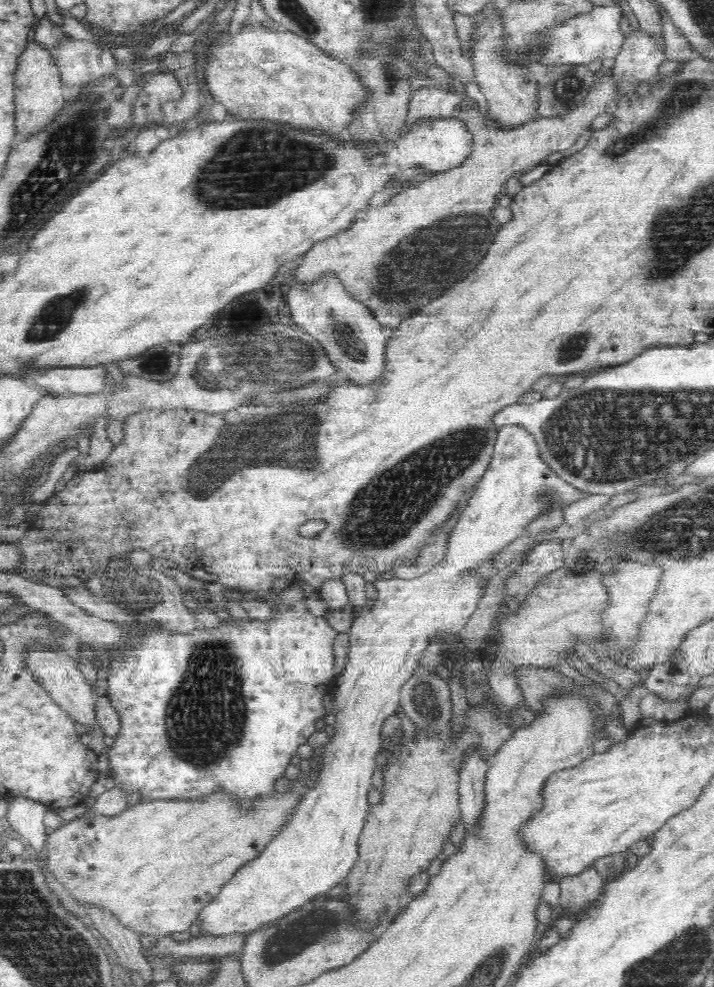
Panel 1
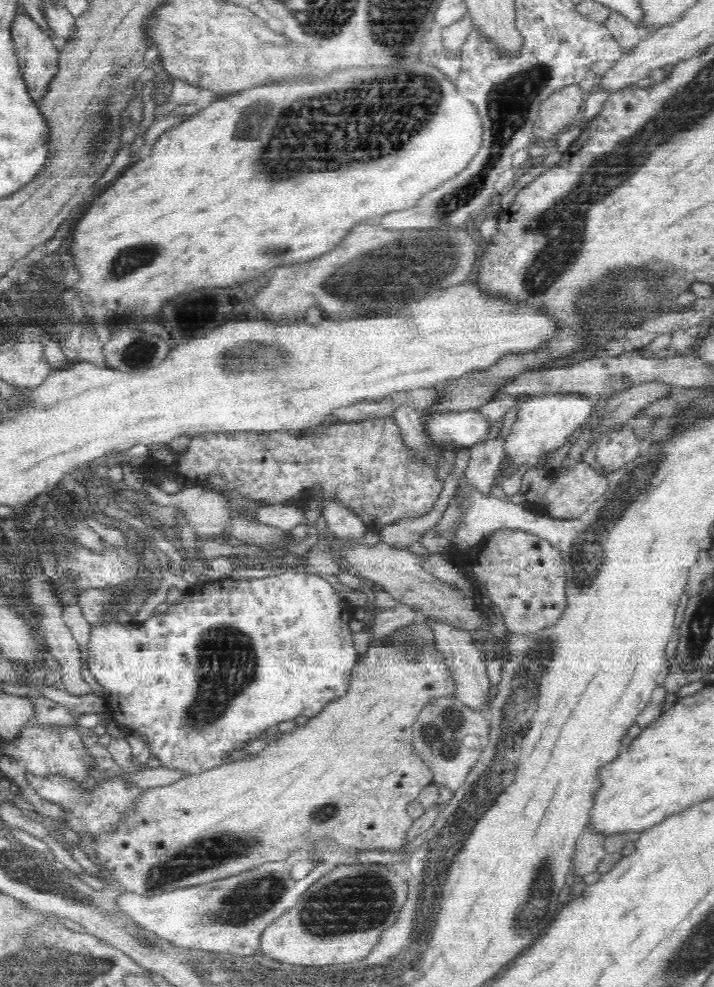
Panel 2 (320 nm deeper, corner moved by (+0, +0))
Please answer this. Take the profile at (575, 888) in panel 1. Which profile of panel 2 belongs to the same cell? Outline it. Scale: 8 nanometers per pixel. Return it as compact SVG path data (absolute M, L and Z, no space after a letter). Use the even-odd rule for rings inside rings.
M590 829L581 833L573 848L572 866L574 866L574 876L586 876L586 874L596 872L600 860L607 853L604 848L604 840L604 837L592 833Z

